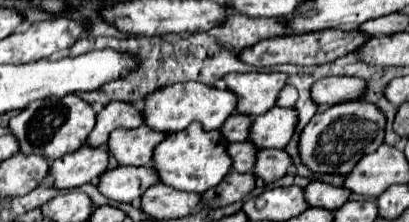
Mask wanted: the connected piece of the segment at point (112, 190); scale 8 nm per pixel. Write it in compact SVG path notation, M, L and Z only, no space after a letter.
M120 165L100 177L98 189L102 195L122 203L136 203L152 185L158 185L158 171L154 167L126 167Z

